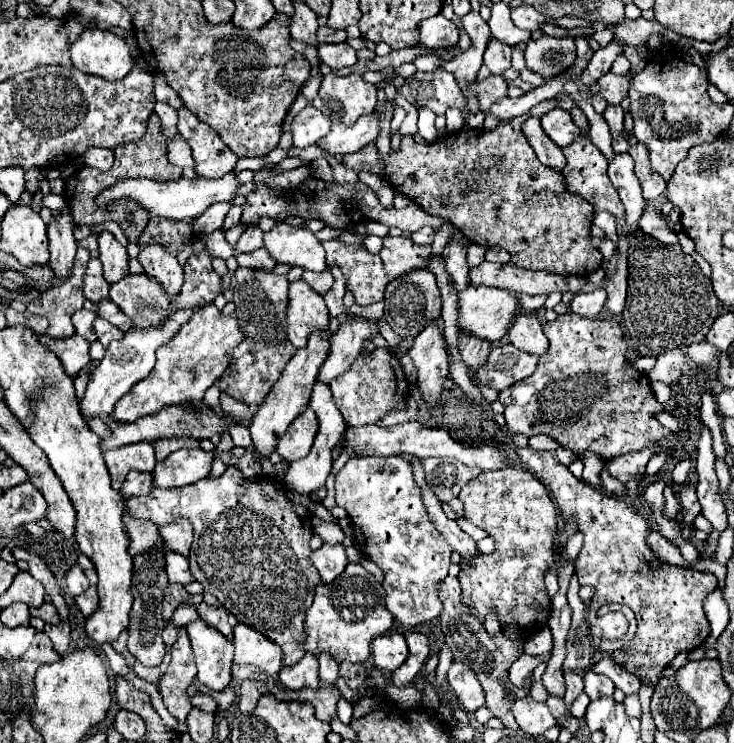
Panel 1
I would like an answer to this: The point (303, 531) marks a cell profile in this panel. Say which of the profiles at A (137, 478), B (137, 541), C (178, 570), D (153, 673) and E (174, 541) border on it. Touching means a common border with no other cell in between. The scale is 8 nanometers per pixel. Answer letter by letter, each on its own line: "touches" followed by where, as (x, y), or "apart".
A: touches (140, 494)
B: touches (141, 518)
C: touches (189, 569)
D: apart
E: touches (191, 526)

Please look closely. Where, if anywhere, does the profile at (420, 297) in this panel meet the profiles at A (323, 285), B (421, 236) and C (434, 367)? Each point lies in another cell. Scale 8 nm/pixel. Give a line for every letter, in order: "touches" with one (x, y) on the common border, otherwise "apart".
A: apart
B: apart
C: touches (425, 327)

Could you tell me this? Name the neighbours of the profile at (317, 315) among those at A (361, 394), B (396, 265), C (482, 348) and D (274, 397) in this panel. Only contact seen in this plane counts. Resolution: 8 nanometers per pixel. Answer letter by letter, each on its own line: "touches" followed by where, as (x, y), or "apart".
A: apart
B: apart
C: apart
D: touches (309, 337)

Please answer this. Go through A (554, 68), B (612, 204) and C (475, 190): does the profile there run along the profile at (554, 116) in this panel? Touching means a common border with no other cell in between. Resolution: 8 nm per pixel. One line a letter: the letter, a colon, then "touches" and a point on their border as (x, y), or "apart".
A: apart
B: touches (572, 142)
C: touches (547, 112)

